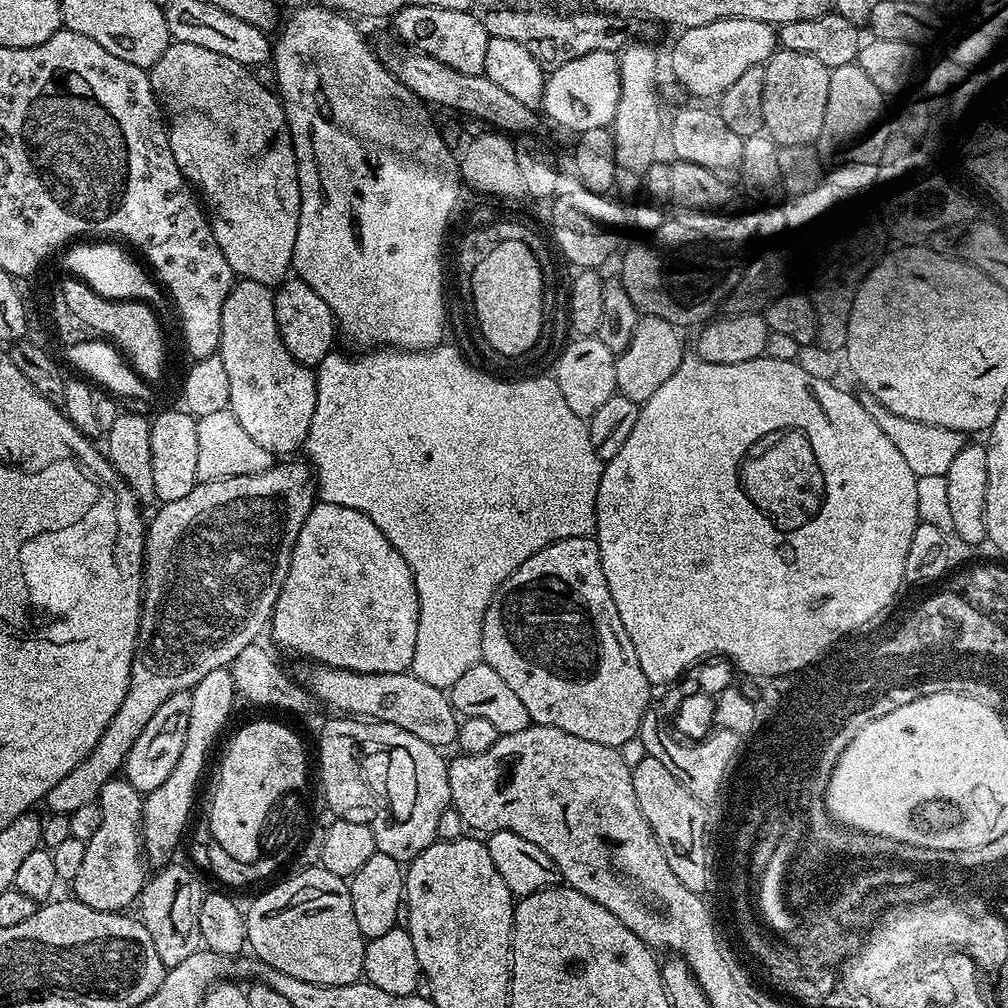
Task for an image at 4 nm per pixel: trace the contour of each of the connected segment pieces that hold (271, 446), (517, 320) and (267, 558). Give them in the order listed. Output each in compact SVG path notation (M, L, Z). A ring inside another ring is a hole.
M240 280L233 287L222 306L222 338L219 355L222 366L226 366L226 374L230 377L230 402L228 407L242 422L242 430L262 446L266 454L272 452L276 458L284 458L305 447L310 434L310 422L314 422L314 406L316 405L316 377L313 369L299 362L286 350L282 338L278 334L278 326L274 322L274 292L269 285L259 284L253 280Z
M521 241L502 242L478 264L471 279L478 326L490 346L504 356L531 353L546 321L543 312L544 276L531 250Z
M288 458L276 465L266 466L258 474L227 476L221 480L201 480L178 502L160 504L156 517L149 519L144 533L144 587L140 609L140 633L136 639L136 653L132 659L129 688L126 698L109 722L109 726L98 738L98 746L86 760L54 790L44 796L49 813L65 814L79 810L82 806L97 803L102 786L110 782L123 769L130 754L130 746L146 730L146 722L154 718L154 710L170 698L170 694L187 692L210 670L228 668L246 646L257 643L260 631L272 619L278 594L286 582L290 570L290 558L294 554L294 542L302 530L302 522L310 514L318 500L318 489L314 473L300 458Z

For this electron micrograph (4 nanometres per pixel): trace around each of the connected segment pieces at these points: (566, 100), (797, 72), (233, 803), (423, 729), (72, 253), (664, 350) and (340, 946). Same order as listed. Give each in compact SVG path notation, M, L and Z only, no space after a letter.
M594 50L583 58L574 58L562 66L552 68L544 81L542 112L560 128L569 128L573 134L586 130L608 128L618 110L620 97L620 61L617 53Z
M777 50L773 52L772 57L763 65L764 85L762 86L762 118L764 119L764 131L781 146L802 146L803 144L812 146L819 141L822 134L822 126L826 118L826 98L830 98L830 69L822 66L818 58L810 58L810 54L798 54L797 52L786 52Z
M256 720L242 725L233 734L220 760L212 805L206 815L213 841L241 862L260 858L260 835L272 807L279 805L283 797L300 790L296 788L303 786L307 776L308 756L304 753L304 744L286 725L276 720Z
M313 663L302 677L302 683L317 701L337 708L337 713L351 714L356 718L367 718L381 724L393 724L414 738L444 750L447 744L456 744L461 721L452 711L445 689L430 686L422 678L413 676L411 671L374 674L373 672L351 672L341 668L328 668L324 664Z
M78 242L63 253L65 256L62 262L69 275L88 284L103 297L109 297L111 300L138 300L147 303L154 310L160 309L164 300L166 302L161 287L142 264L140 266L126 254L123 247L118 247L120 246L112 242Z
M641 315L638 326L634 326L634 336L626 350L618 353L616 358L616 390L619 395L630 398L636 404L645 404L678 370L678 366L686 359L684 344L680 341L681 329L677 325L666 322L657 316Z
M322 867L306 868L295 873L289 880L284 880L281 884L276 884L273 888L268 888L252 905L247 905L246 919L248 922L248 943L247 947L252 948L251 955L264 964L268 964L274 970L282 974L290 974L290 978L302 978L302 982L314 982L322 986L346 986L355 984L361 979L364 970L364 946L365 938L362 930L358 930L358 922L354 919L354 906L350 902L349 881L338 874L330 874L330 870Z

